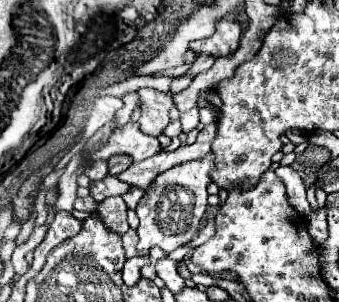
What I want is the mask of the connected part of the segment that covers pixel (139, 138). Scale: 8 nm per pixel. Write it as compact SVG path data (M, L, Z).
M126 123L124 127L118 127L112 131L106 145L88 153L88 159L90 161L98 161L98 159L108 161L114 155L130 155L134 161L144 161L160 151L162 151L162 147L156 137L144 135L140 131L138 123Z

